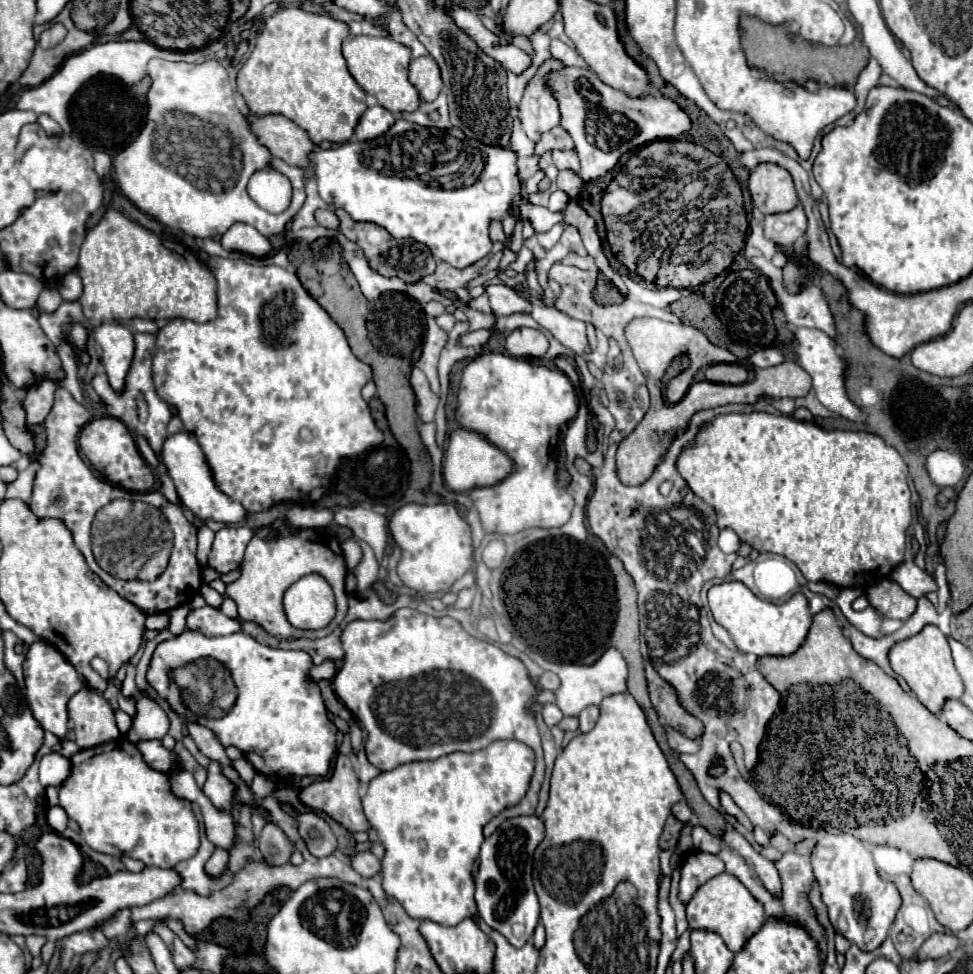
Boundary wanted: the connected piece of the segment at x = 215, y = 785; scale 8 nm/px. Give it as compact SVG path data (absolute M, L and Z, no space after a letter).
M210 762L208 780L204 784L204 794L210 798L210 802L220 810L230 810L234 802L234 790L236 786L220 772L220 764Z

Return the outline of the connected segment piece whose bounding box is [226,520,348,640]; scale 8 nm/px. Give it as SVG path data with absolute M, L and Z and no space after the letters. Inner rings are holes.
M276 520L280 534L272 540L266 540L266 532L258 530L254 534L254 538L250 540L246 554L244 554L244 564L242 564L242 574L238 580L234 580L232 584L226 586L226 596L232 598L238 604L238 614L240 620L250 620L260 624L268 634L276 636L276 638L284 638L284 640L294 640L294 638L322 638L328 636L346 616L348 612L348 594L344 588L344 580L346 580L346 562L342 552L332 552L330 546L320 544L320 542L312 542L306 540L304 536L300 536L300 532L296 528L288 528L286 524L280 524L282 520ZM308 574L320 574L334 590L336 596L336 616L334 620L322 628L322 630L298 630L294 628L282 610L282 596L286 592L286 588L290 584L294 584L296 580L300 580L302 576Z

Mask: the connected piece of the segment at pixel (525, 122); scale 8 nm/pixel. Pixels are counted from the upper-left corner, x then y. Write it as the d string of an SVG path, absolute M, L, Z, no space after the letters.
M556 58L546 60L538 68L536 76L530 80L526 94L520 102L518 118L522 122L522 130L526 132L526 136L532 142L538 142L544 132L552 130L560 122L558 102L550 94L550 90L544 86L544 74L548 74L550 70L560 70L560 68L564 68L564 64L560 60L556 60Z

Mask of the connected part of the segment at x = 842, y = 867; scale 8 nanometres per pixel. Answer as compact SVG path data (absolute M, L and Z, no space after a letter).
M824 834L812 852L812 870L834 930L864 952L876 950L888 938L902 898L892 882L880 878L866 844L852 834Z

